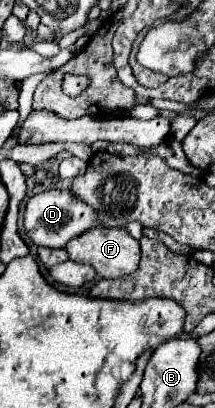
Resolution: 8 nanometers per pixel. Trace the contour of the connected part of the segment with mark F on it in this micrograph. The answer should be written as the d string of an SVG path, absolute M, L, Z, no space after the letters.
M107 227L91 229L91 231L71 239L65 249L67 249L71 261L95 267L97 275L103 279L115 279L115 277L123 277L127 273L133 273L139 265L139 259L141 259L139 241L131 239L129 233L123 229L107 229Z

